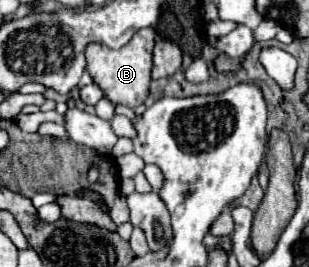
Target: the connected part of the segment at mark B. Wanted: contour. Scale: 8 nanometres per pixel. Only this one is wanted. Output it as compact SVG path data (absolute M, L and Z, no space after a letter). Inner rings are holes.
M143 28L131 38L131 42L127 42L119 50L113 50L113 48L107 48L101 44L89 44L85 48L87 72L91 74L93 82L103 88L105 96L113 104L125 104L129 108L135 108L145 102L145 98L149 94L149 82L151 82L155 36L157 36L157 32L153 28Z

